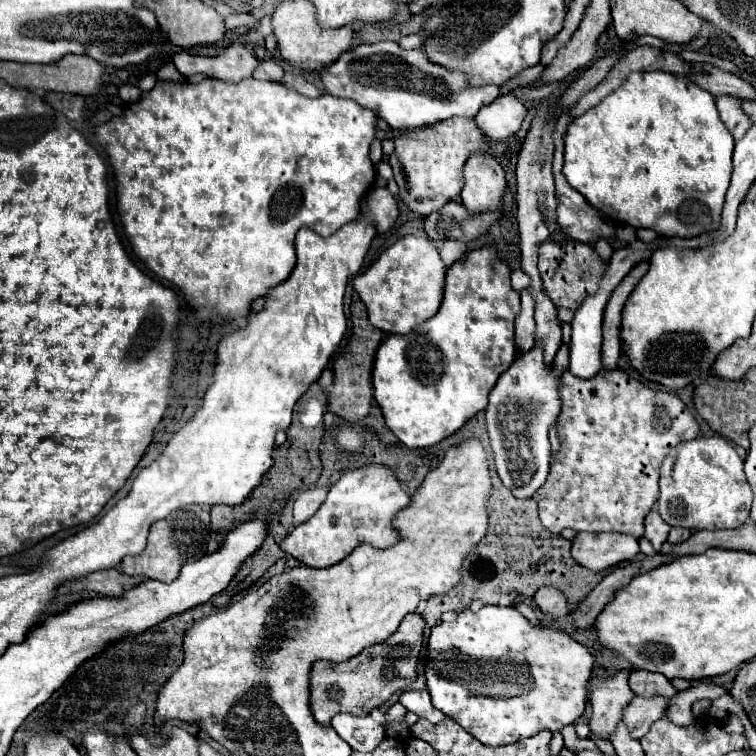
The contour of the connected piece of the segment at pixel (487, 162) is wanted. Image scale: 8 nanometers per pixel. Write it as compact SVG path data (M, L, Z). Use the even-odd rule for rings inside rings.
M474 151L464 163L464 187L460 193L464 207L472 213L496 211L502 207L504 189L506 179L500 163L484 151Z

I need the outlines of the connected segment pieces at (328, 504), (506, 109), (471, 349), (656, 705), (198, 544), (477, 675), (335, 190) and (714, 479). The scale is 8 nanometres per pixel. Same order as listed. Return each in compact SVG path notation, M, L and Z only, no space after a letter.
M368 465L362 469L344 471L332 485L322 507L302 525L298 525L280 547L308 567L330 567L348 557L360 545L386 549L398 543L398 533L392 527L392 517L410 503L410 495L402 489L392 469L382 465Z
M512 93L496 97L492 103L484 105L474 117L480 131L492 141L508 141L514 137L526 117L528 109Z
M480 247L474 249L470 253L466 253L466 257L458 259L456 263L452 263L450 267L446 267L446 279L444 279L444 297L442 297L442 305L438 309L438 313L434 317L430 317L428 321L420 323L416 329L412 329L412 333L408 335L390 335L388 339L384 339L384 343L380 345L378 353L376 353L376 361L374 361L374 373L372 373L372 383L374 383L374 399L378 401L384 421L388 425L388 429L410 449L416 447L430 447L440 443L444 437L450 437L452 433L456 433L470 417L474 417L478 411L486 409L488 405L488 393L492 391L492 387L496 385L498 377L512 365L514 357L516 357L516 343L514 343L514 319L520 313L520 293L512 289L510 283L510 267L506 261L502 261L498 257L498 251L494 247Z
M634 697L624 713L622 713L622 721L626 723L628 731L630 731L630 737L632 739L640 739L646 735L646 731L650 729L650 725L664 717L666 713L666 707L668 707L670 699L664 699L664 697Z
M198 505L174 511L150 527L146 549L136 557L124 557L120 571L128 575L144 575L148 579L158 581L174 581L184 563L196 561L206 553L208 539L210 539L210 513L202 511Z
M484 605L478 611L464 609L454 623L438 623L432 627L426 685L436 709L460 723L480 743L496 747L530 737L540 729L560 731L574 723L586 707L586 683L592 665L592 653L566 633L548 625L534 627L516 607Z
M204 79L200 83L188 83L188 81L182 81L182 83L172 83L172 81L158 81L154 85L154 89L150 89L148 93L144 91L140 95L140 99L136 103L130 103L128 109L124 109L122 115L118 117L112 117L108 123L96 127L94 131L95 141L100 148L104 150L106 156L112 165L112 171L114 171L114 181L116 181L116 207L118 207L118 215L120 215L120 221L122 221L122 227L124 227L124 233L136 253L136 257L152 271L156 273L158 277L162 279L168 279L172 281L186 297L188 305L198 311L198 319L204 323L204 321L234 321L236 317L246 317L252 309L252 301L258 299L258 297L264 297L268 295L278 283L284 283L288 279L288 275L292 273L294 265L296 265L296 253L294 253L294 235L298 233L300 227L310 227L312 231L316 231L318 235L322 237L328 237L332 235L334 231L338 231L342 225L354 221L358 217L358 211L360 211L360 199L362 195L366 195L370 189L372 189L372 183L374 183L374 165L368 157L368 151L370 151L370 143L374 141L376 137L376 121L378 121L378 115L370 109L362 109L360 105L356 105L354 101L346 101L346 99L340 99L340 97L332 97L332 95L320 95L316 99L310 99L310 97L304 97L300 93L296 93L294 89L288 89L286 85L282 83L272 83L272 81L256 81L256 79L242 79L238 83L226 83L226 81L220 81L220 79Z
M720 435L678 443L664 459L659 474L658 513L668 525L686 529L734 529L750 515L752 489L744 475L744 461L728 439Z

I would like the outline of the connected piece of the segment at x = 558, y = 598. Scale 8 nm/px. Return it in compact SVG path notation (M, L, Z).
M544 587L544 589L538 589L538 593L534 595L534 603L538 605L538 609L542 613L550 613L554 617L562 617L568 613L568 603L566 599L554 591L552 587Z

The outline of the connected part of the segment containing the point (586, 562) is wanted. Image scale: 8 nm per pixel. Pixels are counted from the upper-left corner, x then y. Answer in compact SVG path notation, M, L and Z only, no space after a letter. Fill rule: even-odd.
M578 533L572 541L572 557L592 571L632 561L638 553L638 539L622 533Z

